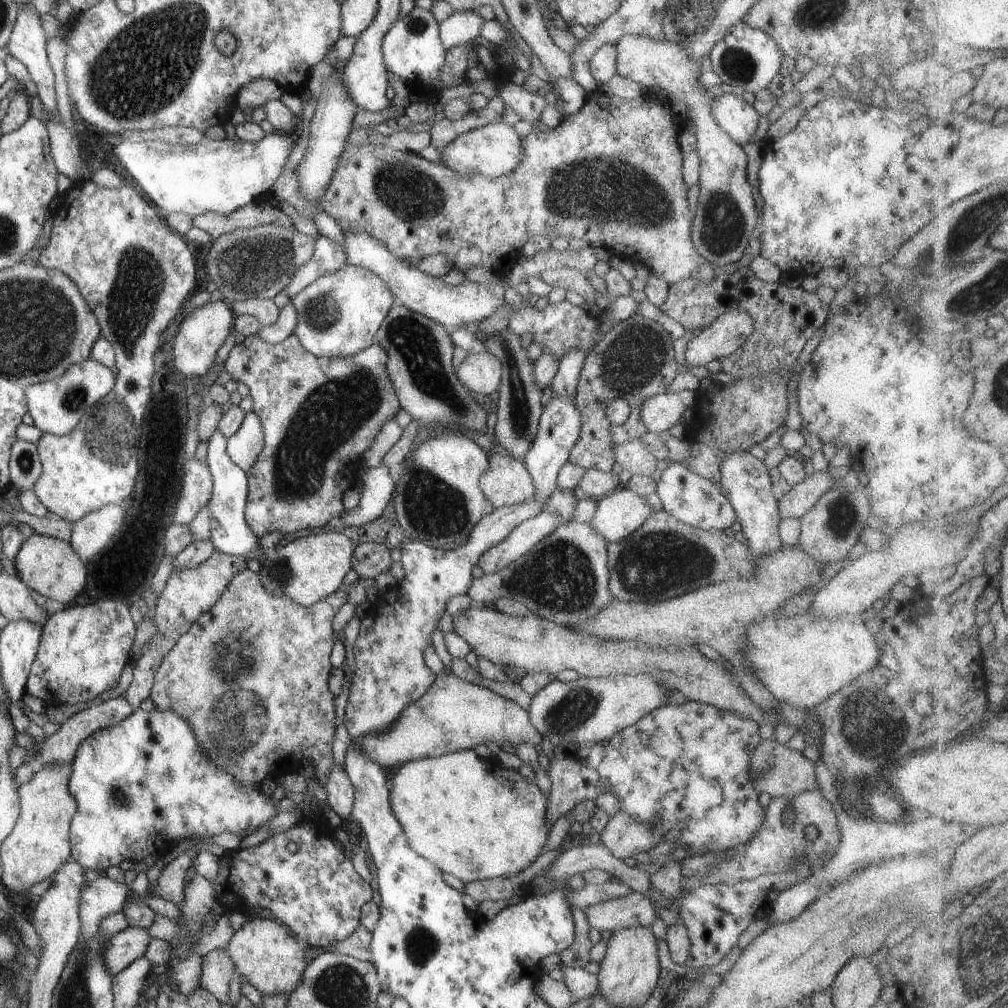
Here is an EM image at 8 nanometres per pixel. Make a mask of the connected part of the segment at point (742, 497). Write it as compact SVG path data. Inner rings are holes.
M735 451L729 453L721 463L721 480L719 486L728 492L728 500L737 514L747 546L756 558L772 554L782 547L779 530L782 526L777 500L772 495L772 480L769 468L764 462L750 452Z

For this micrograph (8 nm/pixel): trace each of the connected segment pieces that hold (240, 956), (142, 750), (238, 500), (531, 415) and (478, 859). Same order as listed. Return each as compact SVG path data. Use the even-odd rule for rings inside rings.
M251 916L245 922L245 925L232 935L226 950L235 964L236 973L241 975L244 980L250 982L254 988L257 988L262 996L278 993L290 994L295 989L295 986L298 986L302 973L309 963L305 957L304 945L292 937L282 924L278 924L278 922L270 918L255 918Z
M156 708L152 712L144 711L143 709L135 710L128 718L122 720L118 724L105 729L98 729L93 732L88 738L85 738L81 745L77 748L77 754L71 762L71 773L69 778L69 791L77 802L76 814L72 817L71 827L69 830L71 856L74 861L79 862L85 869L97 870L98 868L107 870L108 867L118 865L123 860L138 862L146 860L149 866L153 865L174 846L178 846L180 842L190 839L191 836L200 836L208 834L207 837L216 836L223 832L233 832L239 834L248 829L256 830L258 826L272 820L278 813L286 813L293 808L293 801L288 797L284 797L277 804L272 802L272 798L262 794L260 788L248 787L242 785L224 769L219 769L208 760L208 757L203 753L201 746L196 740L194 731L190 728L185 718L176 714L174 711L158 711Z
M216 429L207 446L207 465L213 476L213 493L209 500L211 541L224 554L240 555L246 560L263 559L265 550L259 550L259 538L252 533L245 519L244 504L247 502L249 484L246 473L227 455L227 438Z
M508 327L501 330L498 334L491 337L485 337L484 344L498 360L501 362L502 378L499 392L497 423L494 428L495 440L498 449L507 452L513 457L520 458L524 456L530 445L533 443L539 427L539 418L543 408L542 400L543 390L536 384L533 377L534 361L527 355L528 350L520 346L521 337L514 334Z
M464 749L443 754L439 757L426 757L404 763L399 770L396 770L396 774L392 776L390 788L391 809L401 824L412 850L414 850L416 854L426 858L427 861L433 862L442 872L448 872L448 874L456 876L456 878L461 879L465 883L518 874L518 872L530 866L539 857L539 854L542 853L541 848L544 846L551 830L545 818L547 815L545 812L547 799L544 798L542 792L540 792L536 781L529 783L519 773L517 767L503 766L501 762L495 758L485 759L477 756L474 749Z

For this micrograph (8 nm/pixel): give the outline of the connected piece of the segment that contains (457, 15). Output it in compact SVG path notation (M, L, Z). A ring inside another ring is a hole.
M454 11L439 24L440 36L445 49L460 43L468 43L480 35L480 26L486 20L475 11Z

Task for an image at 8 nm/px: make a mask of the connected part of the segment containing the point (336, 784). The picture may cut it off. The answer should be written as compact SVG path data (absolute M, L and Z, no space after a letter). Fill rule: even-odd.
M333 763L330 776L324 786L327 792L328 804L342 818L349 820L355 801L352 781L338 764Z

